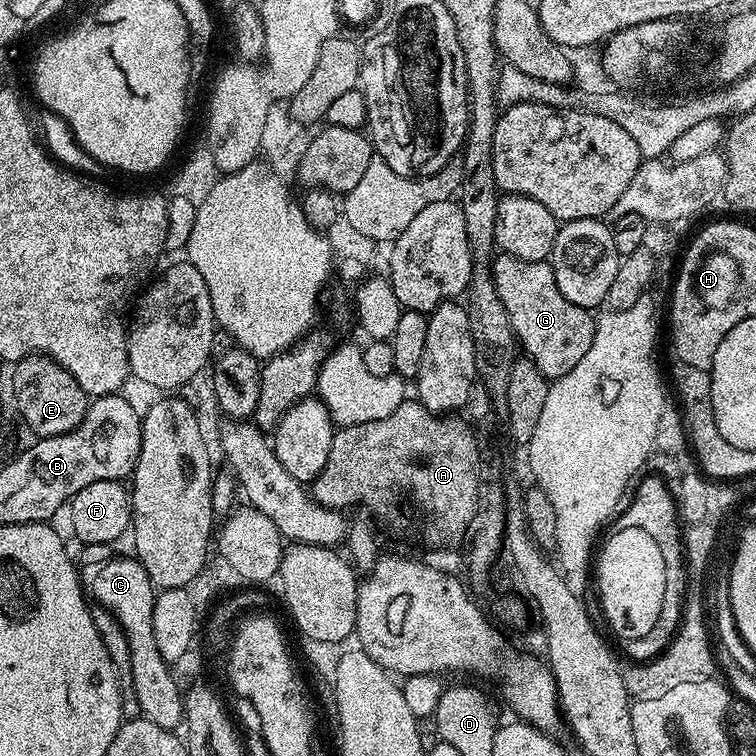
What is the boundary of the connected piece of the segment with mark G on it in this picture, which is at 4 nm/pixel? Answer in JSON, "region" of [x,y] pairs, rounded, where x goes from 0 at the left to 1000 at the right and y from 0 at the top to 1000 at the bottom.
{"region":[[[661,336],[651,345],[651,365],[659,394],[673,417],[681,454],[693,459],[692,470],[704,476],[728,505],[743,500],[743,495],[754,495],[786,452],[784,414],[770,405],[759,405],[759,399],[745,392],[729,348],[718,344],[696,347]]]}

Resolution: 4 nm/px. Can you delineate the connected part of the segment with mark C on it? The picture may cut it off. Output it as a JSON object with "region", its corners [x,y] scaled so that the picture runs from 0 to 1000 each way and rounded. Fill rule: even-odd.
{"region":[[[173,734],[156,735],[128,746],[110,747],[108,771],[112,784],[123,795],[127,792],[126,798],[139,804],[167,839],[167,849],[172,854],[172,892],[185,947],[216,963],[237,964],[243,951],[241,910],[233,906],[233,899],[222,885],[226,884],[224,874],[209,865],[209,854],[204,849],[204,796],[208,779],[184,741]]]}

